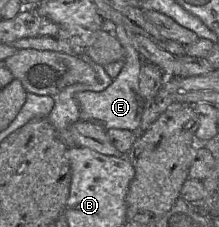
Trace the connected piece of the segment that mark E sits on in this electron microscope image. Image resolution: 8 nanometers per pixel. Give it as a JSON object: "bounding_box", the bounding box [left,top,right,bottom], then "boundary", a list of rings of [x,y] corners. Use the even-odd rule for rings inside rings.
{"bounding_box":[76,25,145,132],"boundary":[[[113,25],[110,26],[110,30],[125,50],[123,68],[119,75],[103,91],[83,91],[76,94],[76,100],[80,108],[80,119],[92,122],[105,131],[111,128],[118,128],[138,132],[145,102],[139,88],[140,70],[145,61],[132,44],[132,35],[134,33],[129,28],[125,28],[123,25]]]}

